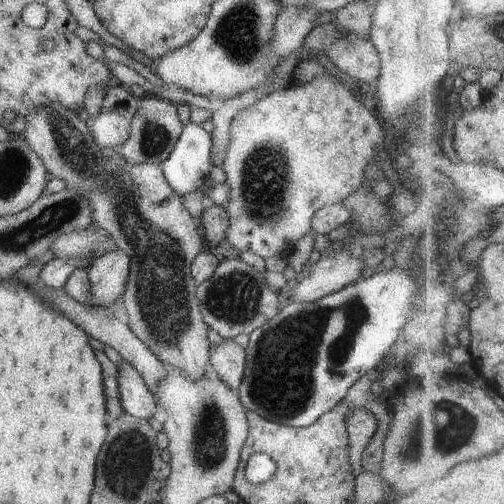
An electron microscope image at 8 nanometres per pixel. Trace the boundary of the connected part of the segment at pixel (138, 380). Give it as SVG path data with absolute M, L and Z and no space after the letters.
M125 359L116 367L122 410L131 416L147 420L157 405L153 394L145 386L141 375Z

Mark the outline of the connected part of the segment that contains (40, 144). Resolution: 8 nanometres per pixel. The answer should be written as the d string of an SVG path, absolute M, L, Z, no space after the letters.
M47 104L43 105L42 107L37 107L35 108L35 112L32 112L25 118L25 132L23 134L24 139L26 140L26 143L30 146L30 149L35 152L35 154L41 159L41 162L43 163L43 166L46 168L46 172L48 177L52 178L60 178L64 182L64 186L67 189L75 189L76 191L80 191L80 193L84 196L84 199L88 202L89 208L91 209L92 212L92 223L94 223L95 226L101 227L115 242L117 248L121 249L121 252L125 253L125 256L129 257L129 270L128 270L128 277L127 280L125 281L125 288L124 291L122 292L121 296L123 297L123 304L125 307L125 312L127 313L127 326L129 327L129 330L163 363L167 363L170 367L173 367L174 369L180 370L182 372L182 375L184 377L187 377L191 381L200 379L202 375L205 372L210 371L210 366L208 362L208 350L210 347L209 342L207 341L207 330L208 326L203 322L201 313L200 313L200 308L195 296L196 293L196 282L193 280L193 277L191 276L190 273L190 266L191 263L193 262L193 259L195 258L196 254L199 254L199 251L203 250L203 243L201 243L201 235L199 235L199 232L197 232L197 226L195 226L195 220L193 220L193 216L189 214L189 212L183 207L181 204L181 197L179 195L176 195L169 187L167 187L166 184L166 178L164 177L162 168L160 165L156 165L155 163L137 163L137 164L132 164L132 166L129 166L129 164L123 164L123 168L121 168L121 172L117 172L117 168L113 168L113 172L109 172L109 180L105 180L105 160L97 160L97 164L93 164L93 168L89 168L89 164L85 164L85 160L87 160L87 144L91 142L89 140L89 130L85 123L79 121L79 118L74 112L71 112L70 110L67 110L64 108L64 106L57 105L57 104Z

